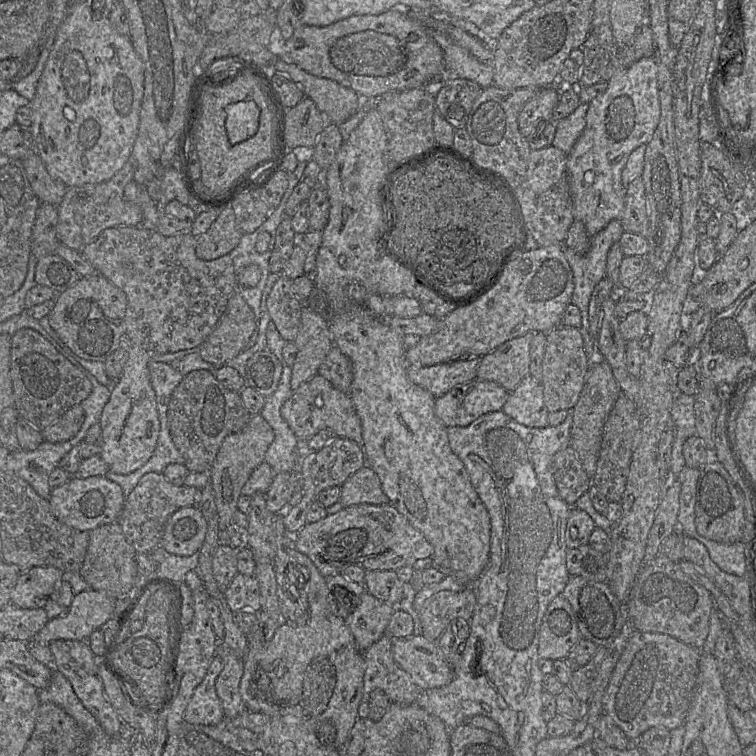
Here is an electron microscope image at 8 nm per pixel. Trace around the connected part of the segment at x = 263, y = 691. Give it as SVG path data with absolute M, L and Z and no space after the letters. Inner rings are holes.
M287 531L284 538L284 550L294 564L292 575L297 580L296 572L301 571L299 566L308 571L309 580L305 586L309 604L309 618L304 625L291 626L281 624L269 644L261 649L248 647L244 658L244 672L240 680L240 695L247 710L278 716L288 721L308 721L317 723L321 734L326 735L326 740L316 732L317 738L323 745L333 745L340 748L358 718L358 706L363 694L363 678L365 672L364 652L360 651L355 639L345 623L345 619L335 616L329 608L327 578L324 577L312 560L297 550L294 535Z

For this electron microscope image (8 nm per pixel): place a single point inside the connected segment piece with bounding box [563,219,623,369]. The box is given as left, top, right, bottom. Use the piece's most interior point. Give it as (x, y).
(588, 269)

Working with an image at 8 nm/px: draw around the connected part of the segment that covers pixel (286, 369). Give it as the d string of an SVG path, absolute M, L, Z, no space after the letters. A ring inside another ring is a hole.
M284 364L275 392L265 398L264 406L259 413L274 432L274 439L266 451L264 462L271 466L275 475L280 472L300 475L302 460L306 453L316 452L306 450L306 442L298 441L288 423L281 416L281 407L293 392L291 374L292 367Z

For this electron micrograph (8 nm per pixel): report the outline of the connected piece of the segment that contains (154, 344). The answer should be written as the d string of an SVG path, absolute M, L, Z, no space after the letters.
M137 226L107 228L86 245L81 254L94 270L121 289L127 297L125 340L150 354L172 353L202 345L222 317L230 295L238 289L236 272L229 254L207 261L195 253L196 236L182 232L164 236L157 229Z

